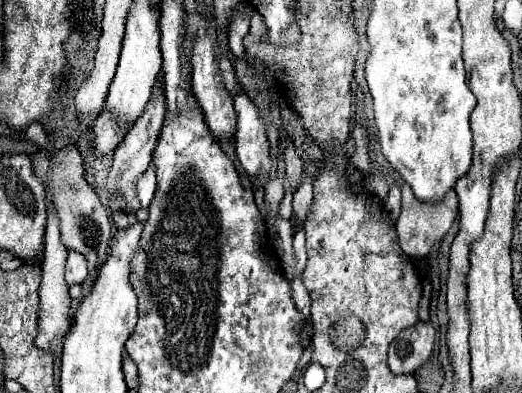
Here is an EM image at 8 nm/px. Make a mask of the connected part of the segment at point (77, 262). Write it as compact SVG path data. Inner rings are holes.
M68 249L68 259L66 259L66 283L68 285L76 285L82 283L88 275L88 261L84 255L78 255L78 251Z

